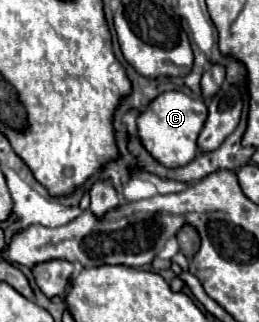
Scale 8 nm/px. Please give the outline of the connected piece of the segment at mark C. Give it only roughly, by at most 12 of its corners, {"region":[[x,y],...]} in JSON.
{"region":[[162,93],[136,119],[140,143],[164,167],[188,165],[208,109]]}

